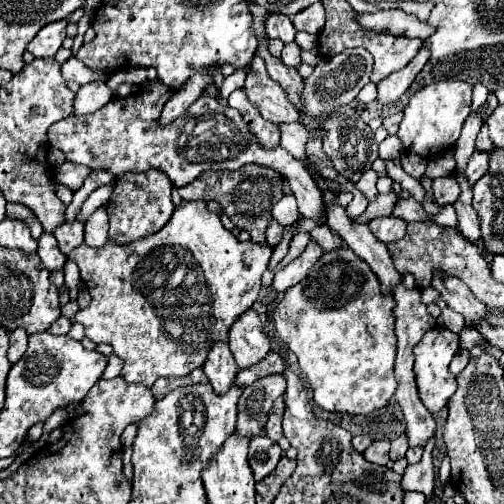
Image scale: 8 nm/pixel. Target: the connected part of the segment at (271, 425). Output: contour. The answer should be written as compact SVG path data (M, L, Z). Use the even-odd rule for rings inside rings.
M279 397L279 399L273 403L271 415L269 415L267 423L265 423L265 433L267 433L267 437L273 439L273 441L279 441L279 437L283 435L283 431L281 431L283 409L285 409L285 403L283 403L283 397Z

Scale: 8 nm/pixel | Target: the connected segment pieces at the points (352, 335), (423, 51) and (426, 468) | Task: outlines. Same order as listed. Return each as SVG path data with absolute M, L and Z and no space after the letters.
M341 251L335 257L323 255L301 283L287 289L283 301L275 311L277 335L287 343L287 347L297 355L301 371L307 375L315 403L325 411L343 411L351 415L371 413L387 405L397 389L393 377L393 363L397 351L397 337L393 333L395 325L395 299L383 295L377 275L355 257L351 251Z
M421 47L419 53L415 55L415 59L411 59L411 63L407 63L407 67L403 67L403 71L397 71L395 75L387 75L387 79L383 79L377 87L379 87L379 101L381 103L395 103L413 83L415 75L423 69L423 65L429 59L429 51L427 47Z
M431 439L427 443L427 449L423 453L421 463L407 467L407 471L401 477L403 491L419 491L425 497L433 495L433 457L431 457L433 447L435 447L435 439Z

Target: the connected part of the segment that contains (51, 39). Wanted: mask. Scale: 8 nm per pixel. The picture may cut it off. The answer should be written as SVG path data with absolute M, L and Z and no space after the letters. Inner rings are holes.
M55 21L45 25L27 45L27 51L35 57L55 57L63 39L67 37L65 27L67 27L67 21Z

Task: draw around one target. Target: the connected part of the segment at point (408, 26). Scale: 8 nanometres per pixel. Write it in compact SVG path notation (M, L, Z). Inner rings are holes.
M377 11L377 13L361 13L357 15L357 21L375 31L389 31L393 35L405 35L405 37L419 37L425 41L435 27L431 27L427 21L419 21L415 15L409 15L405 11Z

